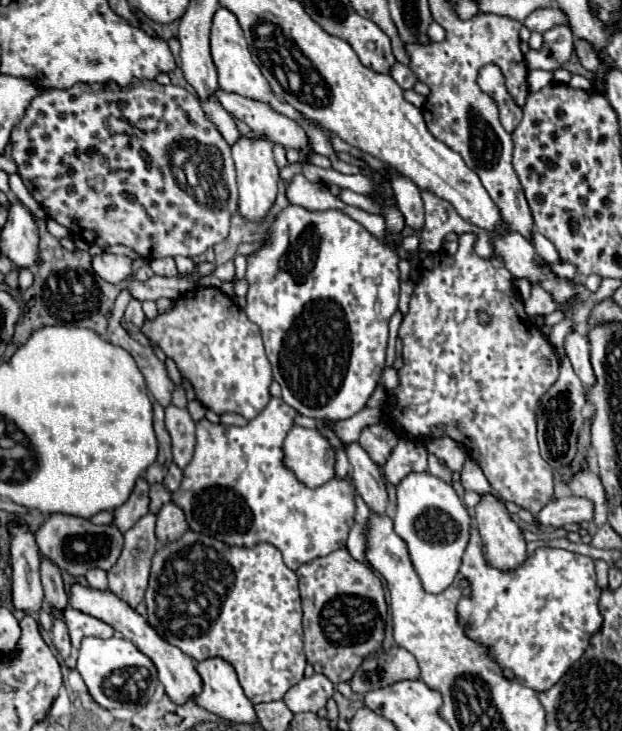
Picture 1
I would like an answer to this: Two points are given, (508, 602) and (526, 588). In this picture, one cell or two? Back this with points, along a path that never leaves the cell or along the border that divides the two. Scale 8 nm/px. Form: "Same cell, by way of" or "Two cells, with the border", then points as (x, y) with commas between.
Same cell, by way of (521, 600)

